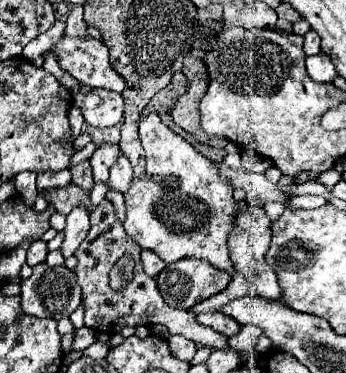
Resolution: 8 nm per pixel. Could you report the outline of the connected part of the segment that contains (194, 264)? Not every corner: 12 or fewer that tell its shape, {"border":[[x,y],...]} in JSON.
{"border":[[196,257],[174,261],[156,277],[176,309],[220,293],[230,273]]}

